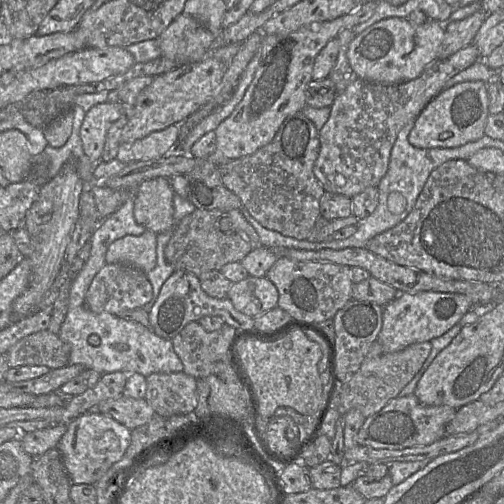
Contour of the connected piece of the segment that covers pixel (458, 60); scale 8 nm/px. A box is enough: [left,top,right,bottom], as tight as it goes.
[313,43,479,198]

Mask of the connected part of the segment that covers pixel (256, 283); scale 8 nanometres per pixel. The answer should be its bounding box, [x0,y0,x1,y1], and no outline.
[227,276,278,318]

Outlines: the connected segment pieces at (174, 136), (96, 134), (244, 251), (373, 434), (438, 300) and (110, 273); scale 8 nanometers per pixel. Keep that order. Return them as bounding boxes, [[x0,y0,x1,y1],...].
[[116,125,179,164],[80,101,122,164],[165,209,261,277],[357,394,457,449],[376,291,472,353],[85,264,153,315]]

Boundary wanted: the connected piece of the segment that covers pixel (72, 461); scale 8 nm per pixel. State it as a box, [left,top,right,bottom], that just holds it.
[58,411,130,485]

